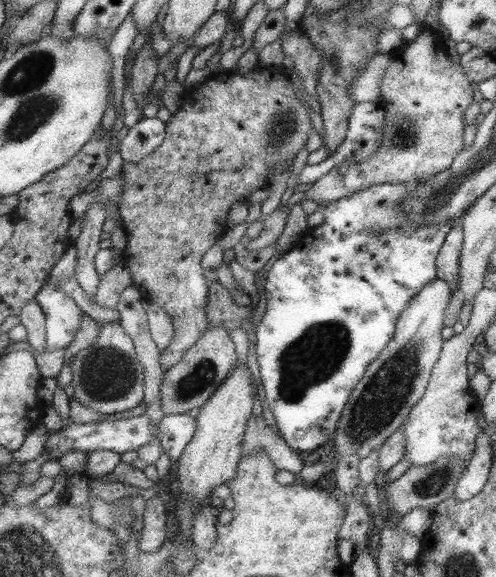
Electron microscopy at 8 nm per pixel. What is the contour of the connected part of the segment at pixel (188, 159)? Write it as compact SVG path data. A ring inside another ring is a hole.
M262 65L252 68L246 75L239 76L234 74L232 70L220 70L218 74L212 74L202 83L199 83L192 88L188 88L182 96L181 106L175 112L171 113L168 120L165 122L165 135L162 143L158 145L152 152L148 153L146 158L138 161L138 163L122 163L122 191L120 191L120 200L117 210L121 218L121 226L126 233L125 247L123 251L123 264L129 270L131 280L136 285L142 299L157 305L161 310L164 310L171 319L173 327L173 338L168 344L168 347L159 353L160 368L168 370L174 366L180 358L188 351L190 346L193 346L200 336L204 335L207 330L205 303L208 291L208 283L203 276L203 270L200 267L200 258L202 254L208 250L219 236L228 229L226 221L230 207L238 201L238 199L247 198L251 192L258 188L266 188L270 177L289 165L292 162L296 153L307 142L308 135L312 131L312 125L308 110L304 108L302 102L292 90L290 90L290 82L288 82L287 74L282 67L264 67Z

